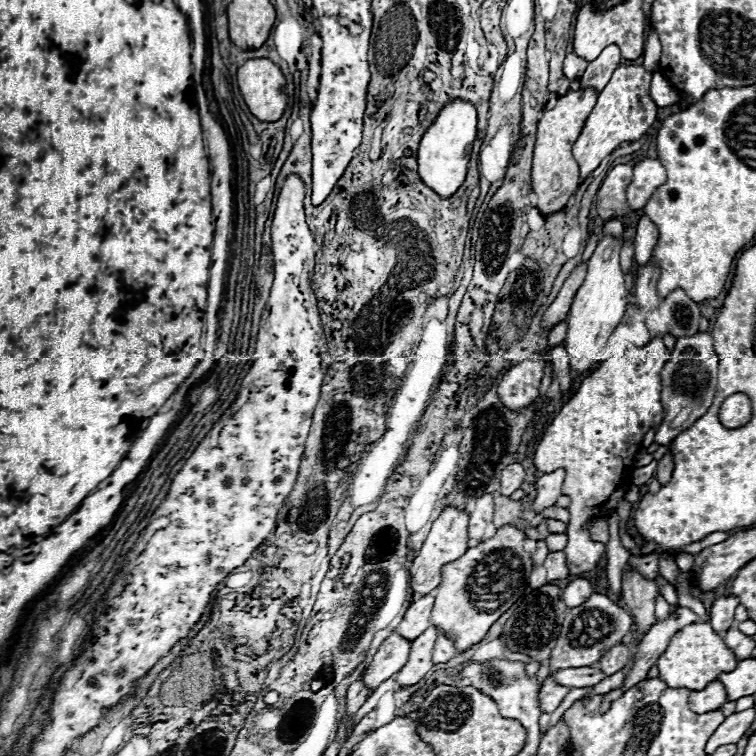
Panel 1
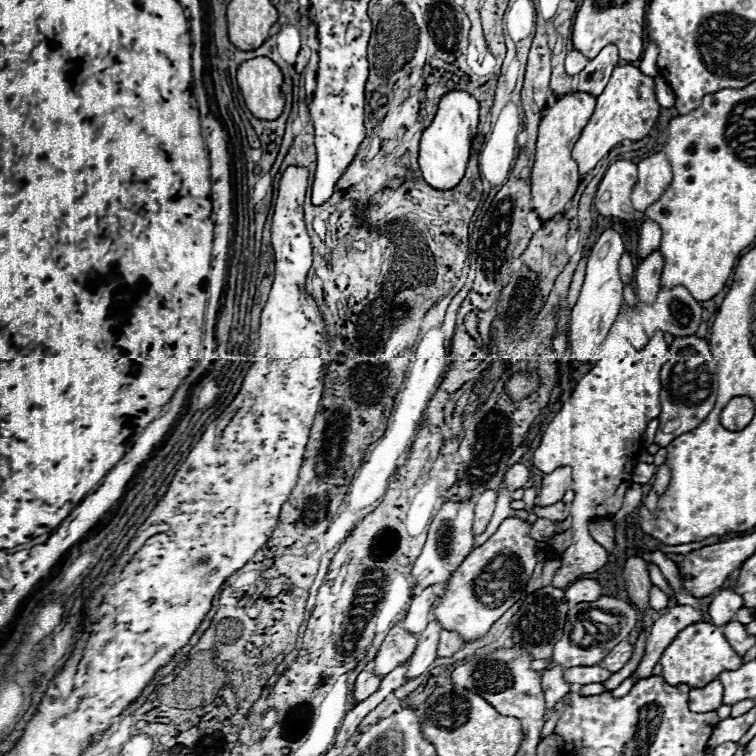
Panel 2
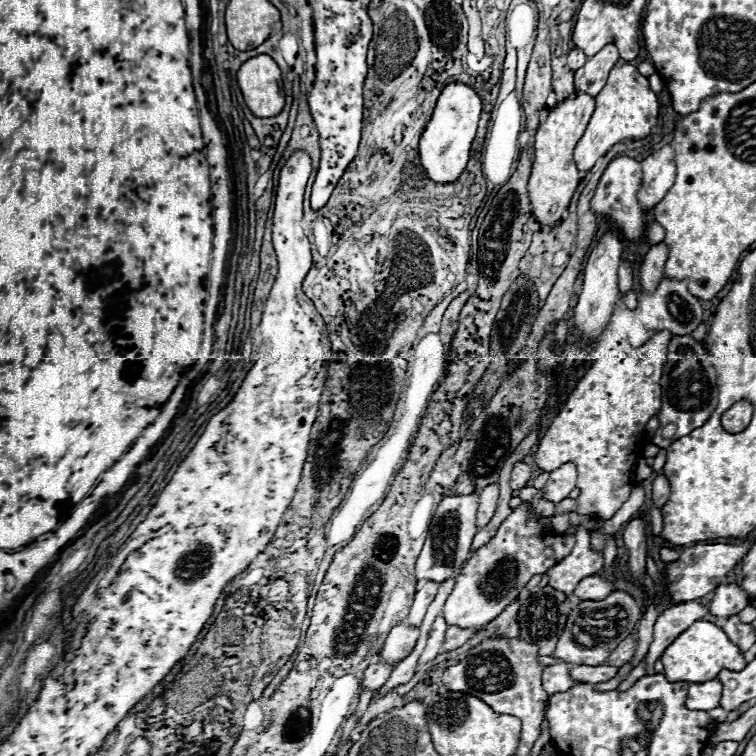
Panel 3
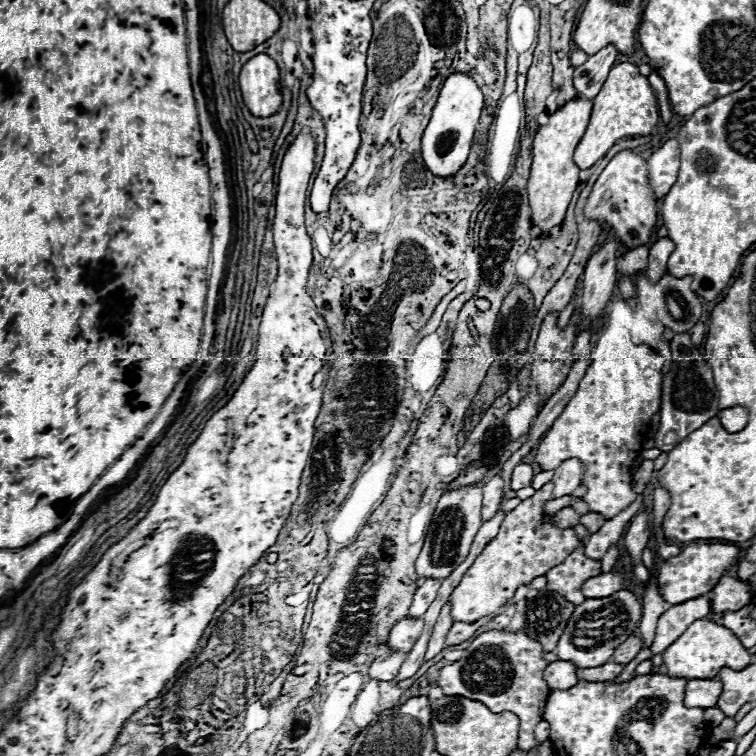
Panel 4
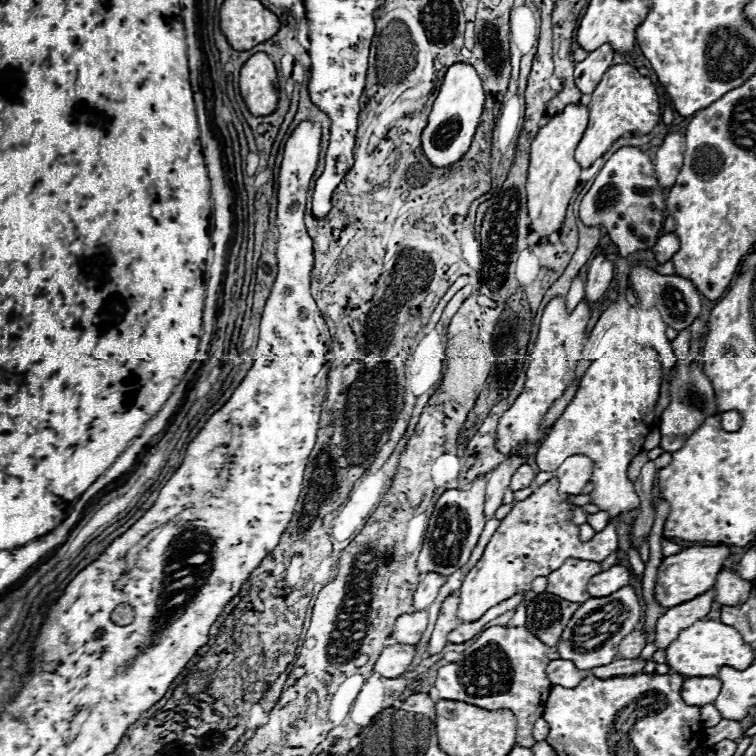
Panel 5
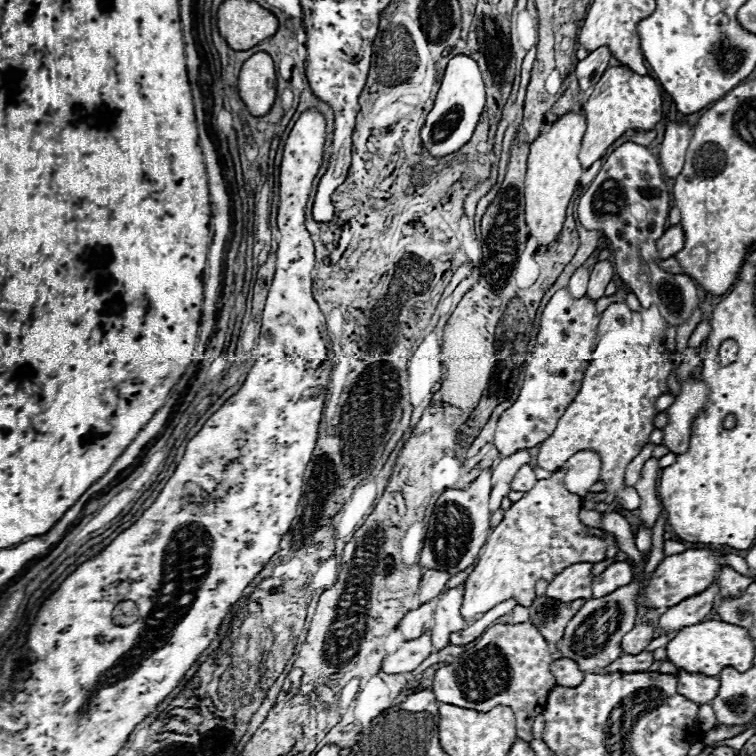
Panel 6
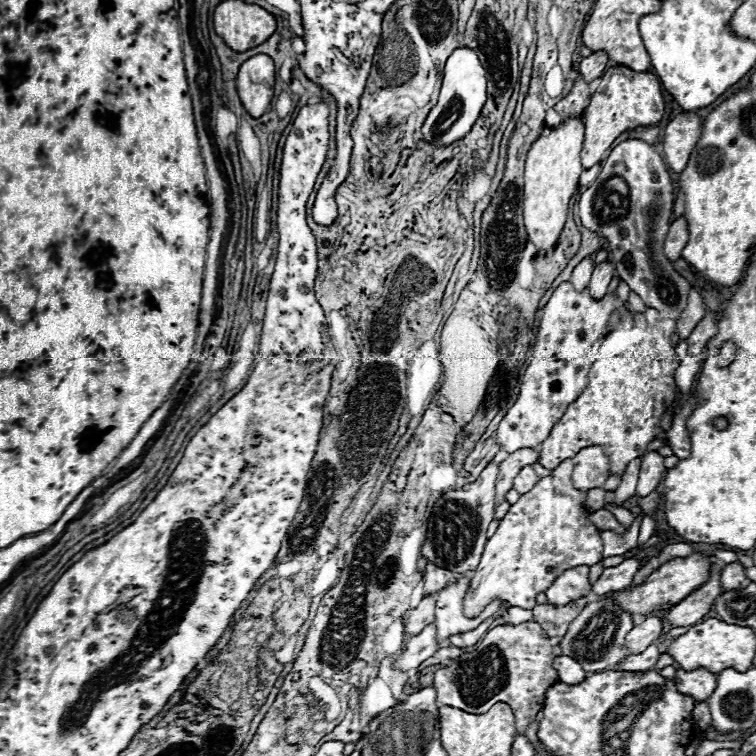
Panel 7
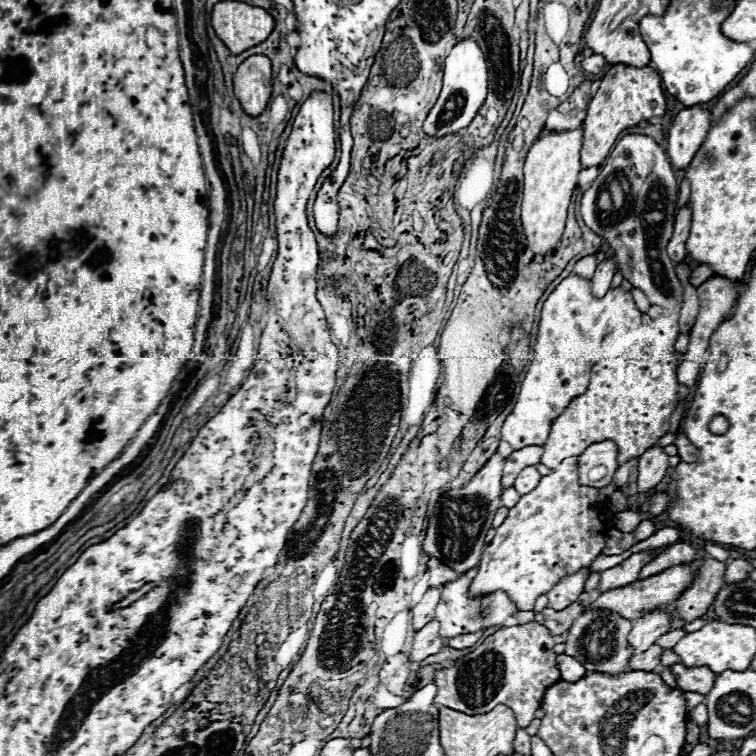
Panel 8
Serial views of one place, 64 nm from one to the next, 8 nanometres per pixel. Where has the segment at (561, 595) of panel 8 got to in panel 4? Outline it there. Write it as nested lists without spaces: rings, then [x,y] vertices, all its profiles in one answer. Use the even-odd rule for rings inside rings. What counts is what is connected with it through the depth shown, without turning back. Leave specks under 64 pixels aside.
[[[580,542],[580,546],[560,564],[554,566],[552,570],[548,570],[546,578],[548,578],[548,590],[554,590],[558,594],[562,594],[568,602],[572,604],[580,604],[586,598],[580,594],[580,586],[592,578],[600,574],[600,560],[588,558],[584,554],[584,542]]]

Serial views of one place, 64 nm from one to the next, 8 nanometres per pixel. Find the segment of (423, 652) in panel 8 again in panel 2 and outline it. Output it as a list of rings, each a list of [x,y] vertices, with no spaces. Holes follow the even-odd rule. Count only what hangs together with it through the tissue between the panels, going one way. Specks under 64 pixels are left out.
[[[360,672],[356,682],[354,682],[354,690],[352,690],[352,696],[354,696],[354,704],[360,704],[364,698],[368,698],[370,694],[374,694],[380,686],[380,680],[378,676],[374,676],[372,672]]]

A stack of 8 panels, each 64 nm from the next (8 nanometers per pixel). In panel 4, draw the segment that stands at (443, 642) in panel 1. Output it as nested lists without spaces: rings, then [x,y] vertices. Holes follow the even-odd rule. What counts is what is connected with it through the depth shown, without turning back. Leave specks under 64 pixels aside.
[[[488,616],[488,618],[482,618],[482,620],[474,622],[474,624],[454,622],[454,624],[452,624],[452,628],[450,628],[450,632],[448,632],[448,636],[446,636],[446,646],[458,646],[458,644],[466,642],[470,636],[474,636],[474,632],[476,632],[482,624],[490,622],[492,618],[494,618],[494,616]]]

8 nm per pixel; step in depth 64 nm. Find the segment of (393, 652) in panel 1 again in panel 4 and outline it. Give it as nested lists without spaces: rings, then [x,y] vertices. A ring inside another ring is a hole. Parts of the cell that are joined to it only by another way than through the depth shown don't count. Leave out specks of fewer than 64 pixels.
[[[402,618],[398,624],[390,630],[386,646],[396,652],[410,652],[412,646],[416,644],[416,638],[420,636],[424,626],[424,620],[412,620],[412,618]]]

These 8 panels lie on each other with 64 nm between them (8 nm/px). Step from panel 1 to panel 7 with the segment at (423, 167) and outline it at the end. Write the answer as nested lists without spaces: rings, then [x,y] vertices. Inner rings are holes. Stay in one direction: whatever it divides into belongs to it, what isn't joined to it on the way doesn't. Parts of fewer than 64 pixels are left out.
[[[458,48],[452,52],[452,56],[446,60],[444,68],[444,80],[442,90],[438,96],[438,104],[430,110],[422,134],[424,140],[434,146],[450,146],[458,140],[462,140],[474,126],[474,122],[480,116],[480,110],[486,102],[486,76],[484,68],[478,60],[478,56],[470,48]]]

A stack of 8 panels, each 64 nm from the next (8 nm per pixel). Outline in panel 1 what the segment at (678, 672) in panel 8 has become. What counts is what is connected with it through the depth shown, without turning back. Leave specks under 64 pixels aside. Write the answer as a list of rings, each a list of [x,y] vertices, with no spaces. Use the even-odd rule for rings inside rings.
[[[718,680],[710,682],[700,692],[690,692],[690,710],[696,712],[696,714],[706,714],[706,712],[718,710],[726,702],[728,702],[726,690],[724,690],[724,686]]]

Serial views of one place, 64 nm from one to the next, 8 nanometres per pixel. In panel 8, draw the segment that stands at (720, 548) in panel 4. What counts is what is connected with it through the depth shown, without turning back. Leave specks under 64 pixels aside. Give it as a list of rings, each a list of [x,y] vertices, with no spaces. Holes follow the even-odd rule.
[[[682,562],[676,566],[670,566],[646,580],[638,580],[632,582],[624,588],[614,588],[608,592],[602,592],[600,598],[596,602],[590,604],[590,610],[594,608],[608,608],[614,610],[618,614],[622,614],[624,618],[642,618],[644,614],[648,614],[648,610],[658,610],[658,608],[666,608],[670,606],[674,600],[678,600],[678,596],[696,580],[696,568],[694,562]]]

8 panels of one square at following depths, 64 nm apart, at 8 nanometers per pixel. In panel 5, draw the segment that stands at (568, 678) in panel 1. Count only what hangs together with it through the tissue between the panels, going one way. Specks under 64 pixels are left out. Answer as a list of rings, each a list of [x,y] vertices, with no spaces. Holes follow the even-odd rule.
[[[614,660],[610,662],[608,666],[598,666],[598,668],[592,668],[592,670],[584,670],[580,672],[582,676],[596,676],[596,678],[614,678],[614,676],[620,676],[620,674],[638,674],[642,668],[644,668],[646,660]]]

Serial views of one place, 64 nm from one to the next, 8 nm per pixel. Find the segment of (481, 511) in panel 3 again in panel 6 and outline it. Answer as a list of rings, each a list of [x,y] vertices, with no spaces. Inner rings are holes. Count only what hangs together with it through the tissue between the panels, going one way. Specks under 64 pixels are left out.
[[[518,450],[516,454],[502,458],[498,466],[492,468],[492,492],[490,492],[490,512],[500,508],[502,498],[508,494],[508,486],[516,474],[516,470],[530,462],[530,454],[526,450]]]

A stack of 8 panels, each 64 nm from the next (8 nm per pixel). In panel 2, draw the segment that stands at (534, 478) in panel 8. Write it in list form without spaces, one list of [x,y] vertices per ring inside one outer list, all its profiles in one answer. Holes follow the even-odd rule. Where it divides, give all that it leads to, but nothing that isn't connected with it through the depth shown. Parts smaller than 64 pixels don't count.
[[[514,464],[514,466],[508,468],[508,472],[506,472],[506,476],[504,476],[504,484],[506,484],[506,488],[508,488],[510,492],[514,492],[514,490],[522,488],[528,478],[530,478],[528,468],[526,468],[524,464]]]

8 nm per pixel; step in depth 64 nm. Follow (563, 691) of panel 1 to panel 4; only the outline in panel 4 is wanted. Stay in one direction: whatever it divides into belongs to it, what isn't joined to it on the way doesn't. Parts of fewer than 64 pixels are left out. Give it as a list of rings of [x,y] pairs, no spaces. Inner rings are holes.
[[[558,660],[546,666],[544,680],[548,684],[548,690],[568,690],[576,686],[576,666],[566,660]]]

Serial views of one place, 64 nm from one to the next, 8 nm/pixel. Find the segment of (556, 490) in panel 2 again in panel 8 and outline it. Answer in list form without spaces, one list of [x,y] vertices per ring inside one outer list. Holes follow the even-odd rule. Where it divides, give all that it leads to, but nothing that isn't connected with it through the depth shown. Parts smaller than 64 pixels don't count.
[[[596,442],[578,456],[578,480],[582,486],[604,488],[610,484],[618,464],[618,448],[614,442]]]

